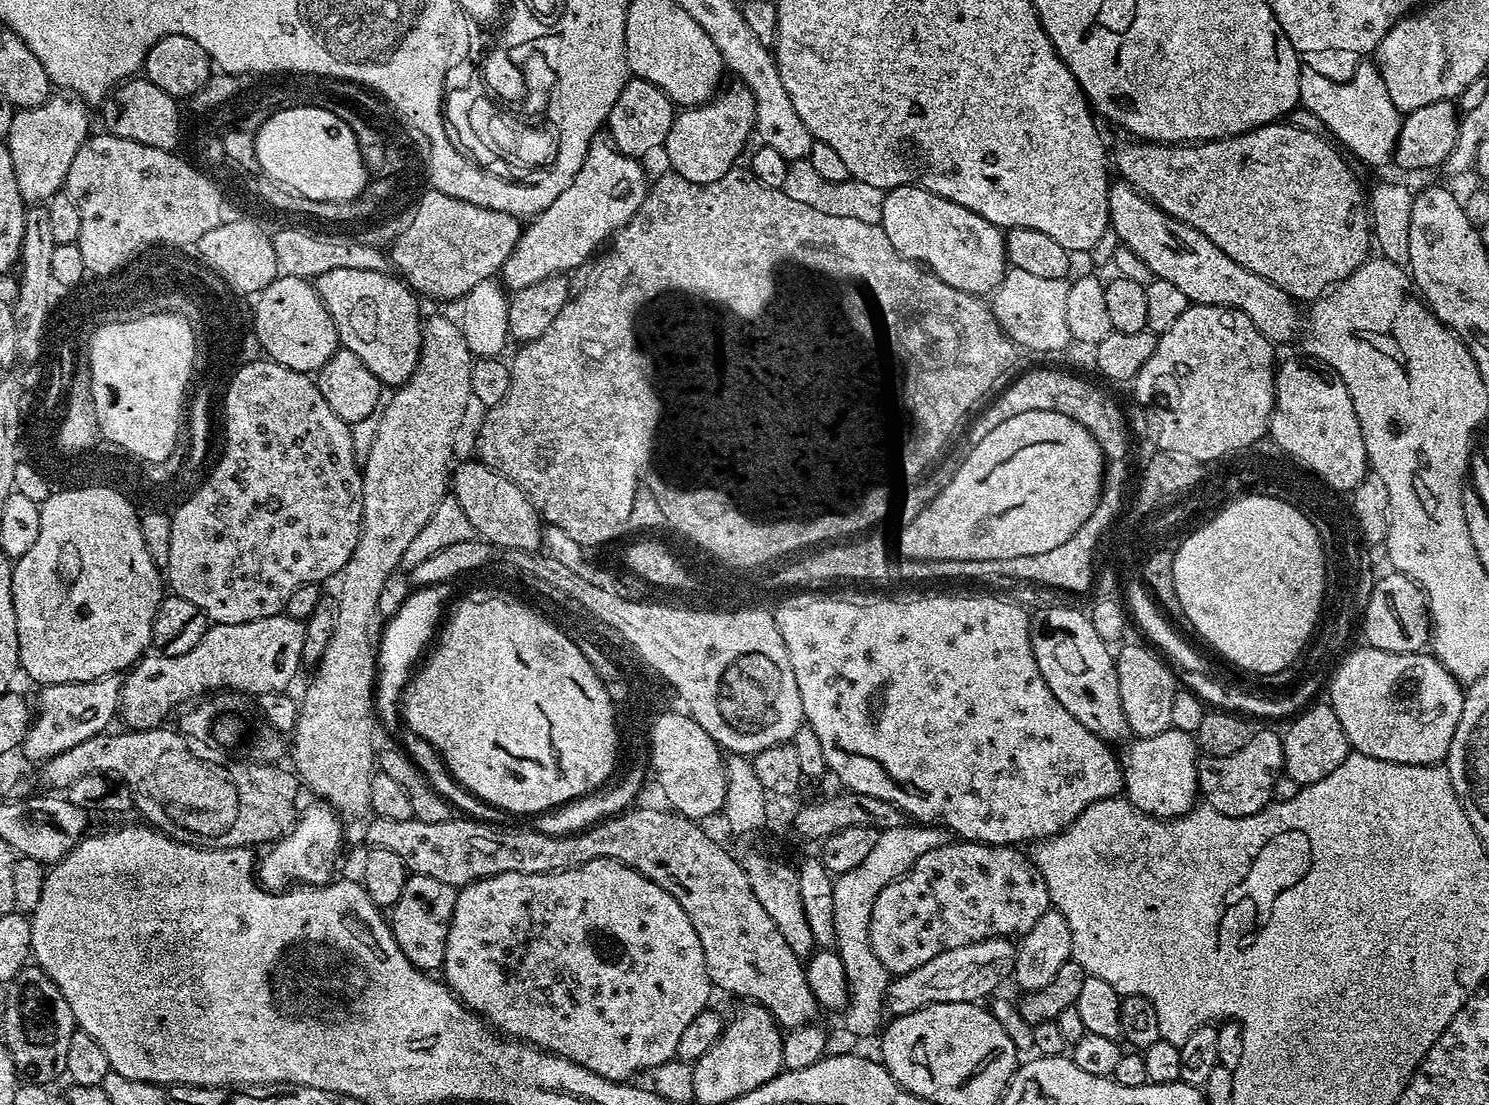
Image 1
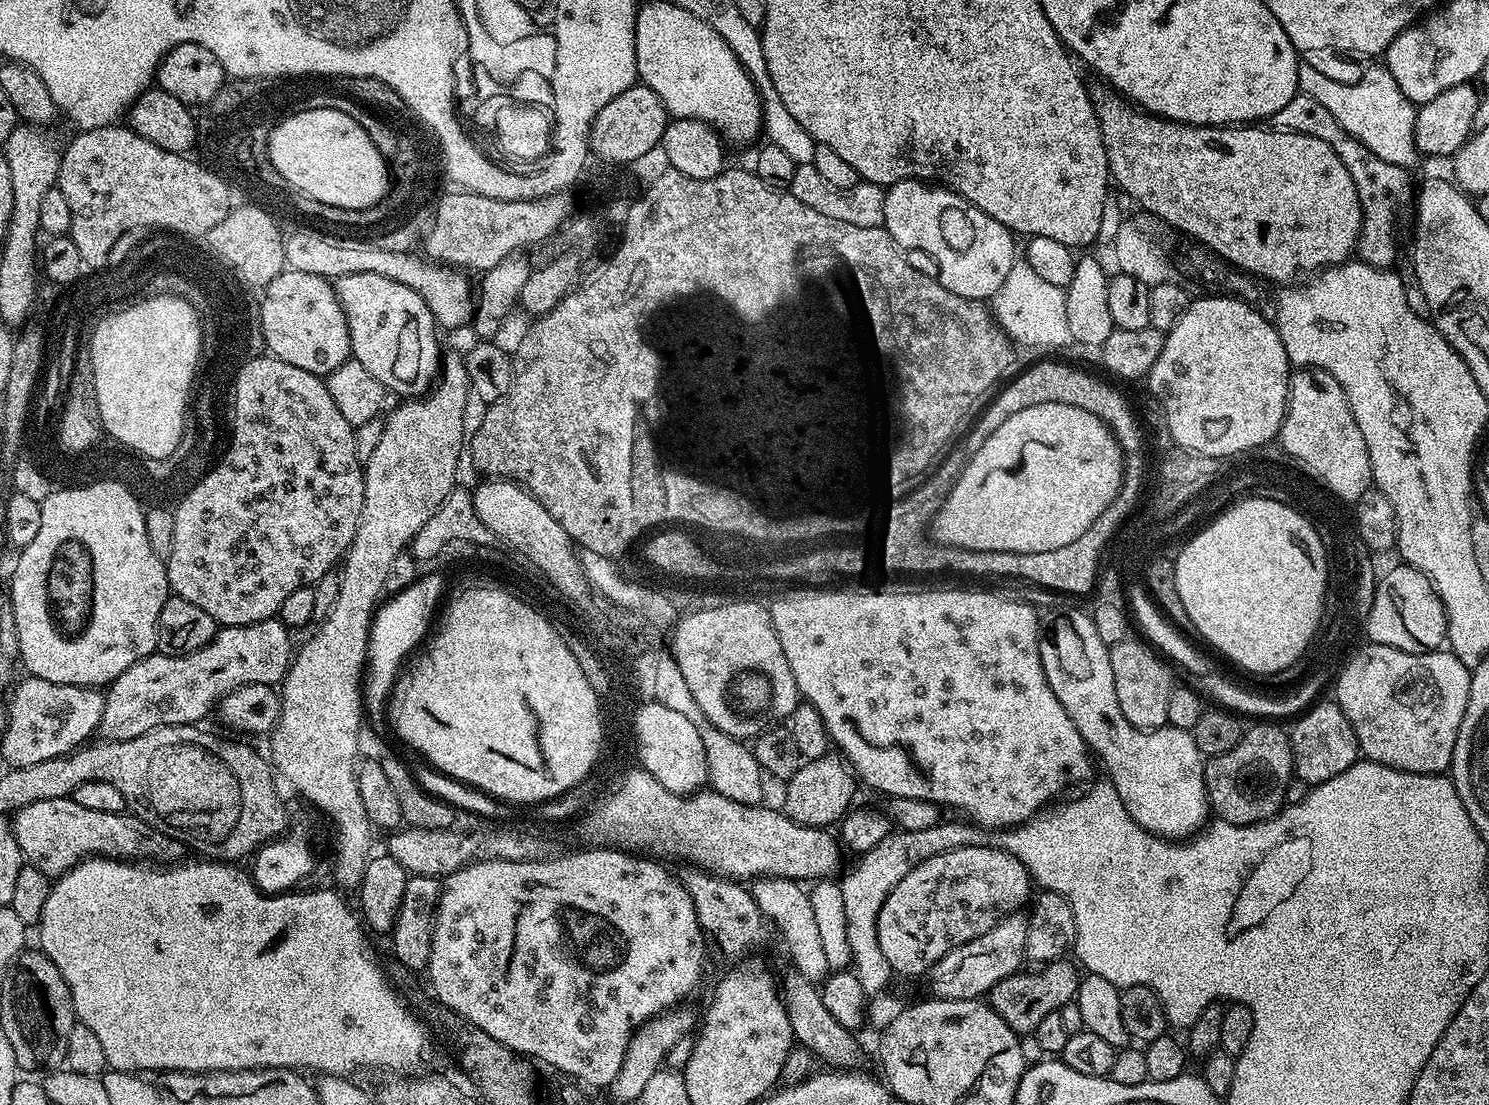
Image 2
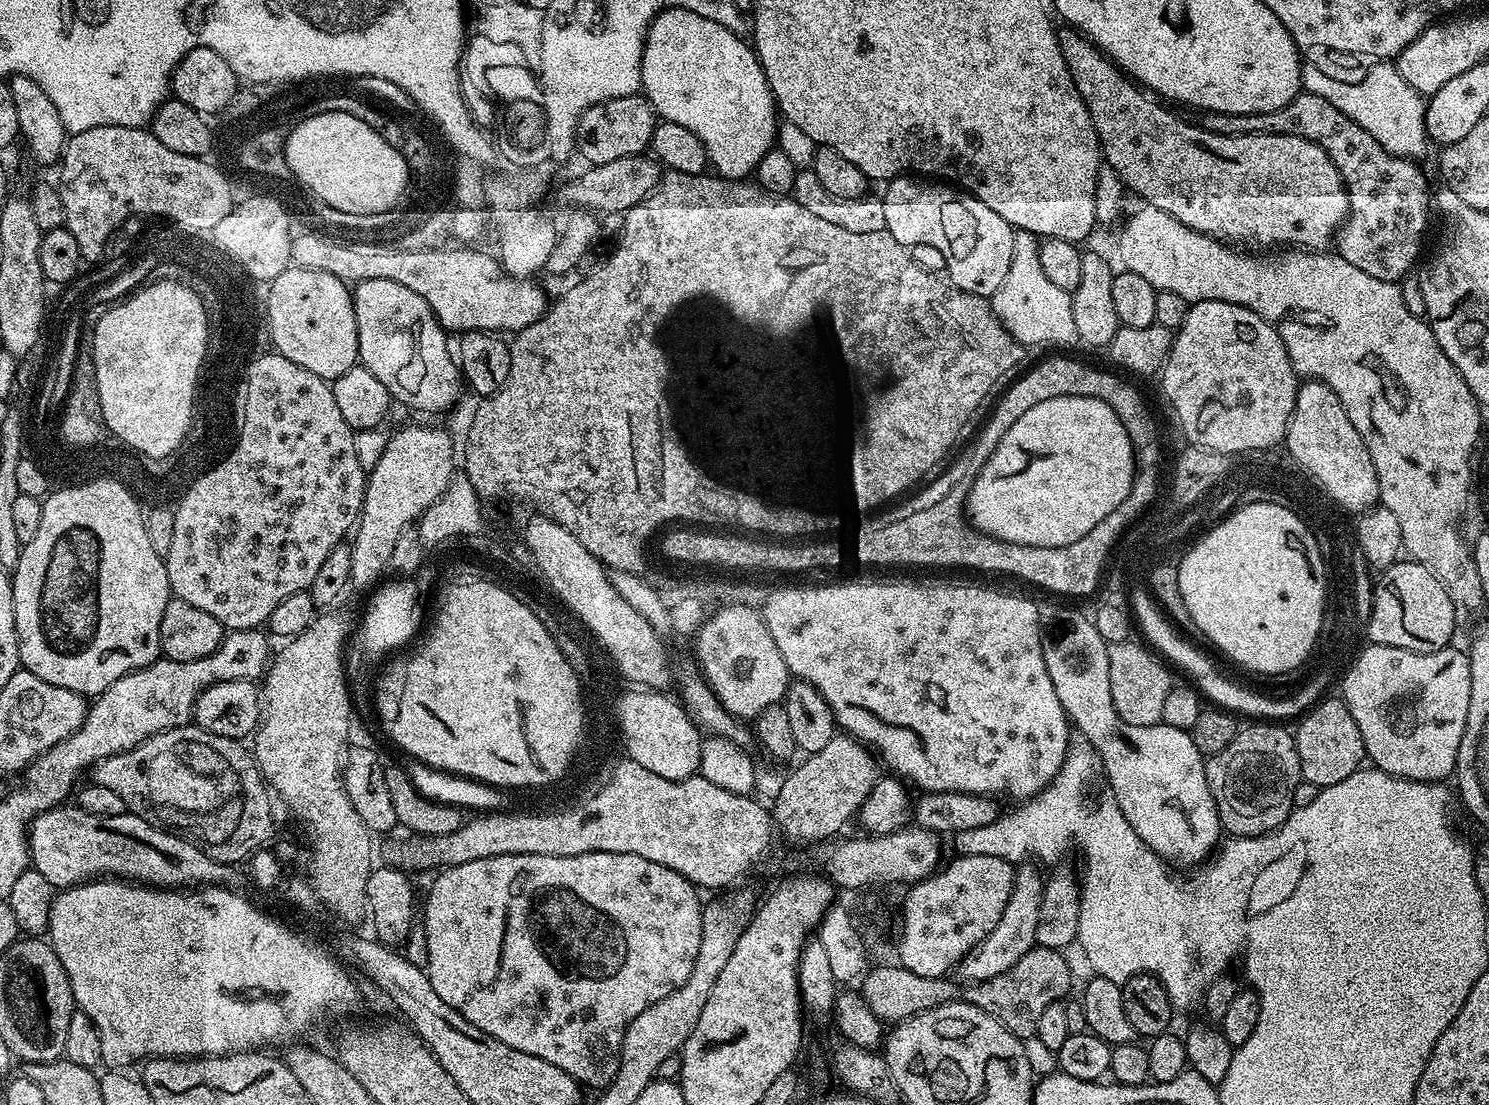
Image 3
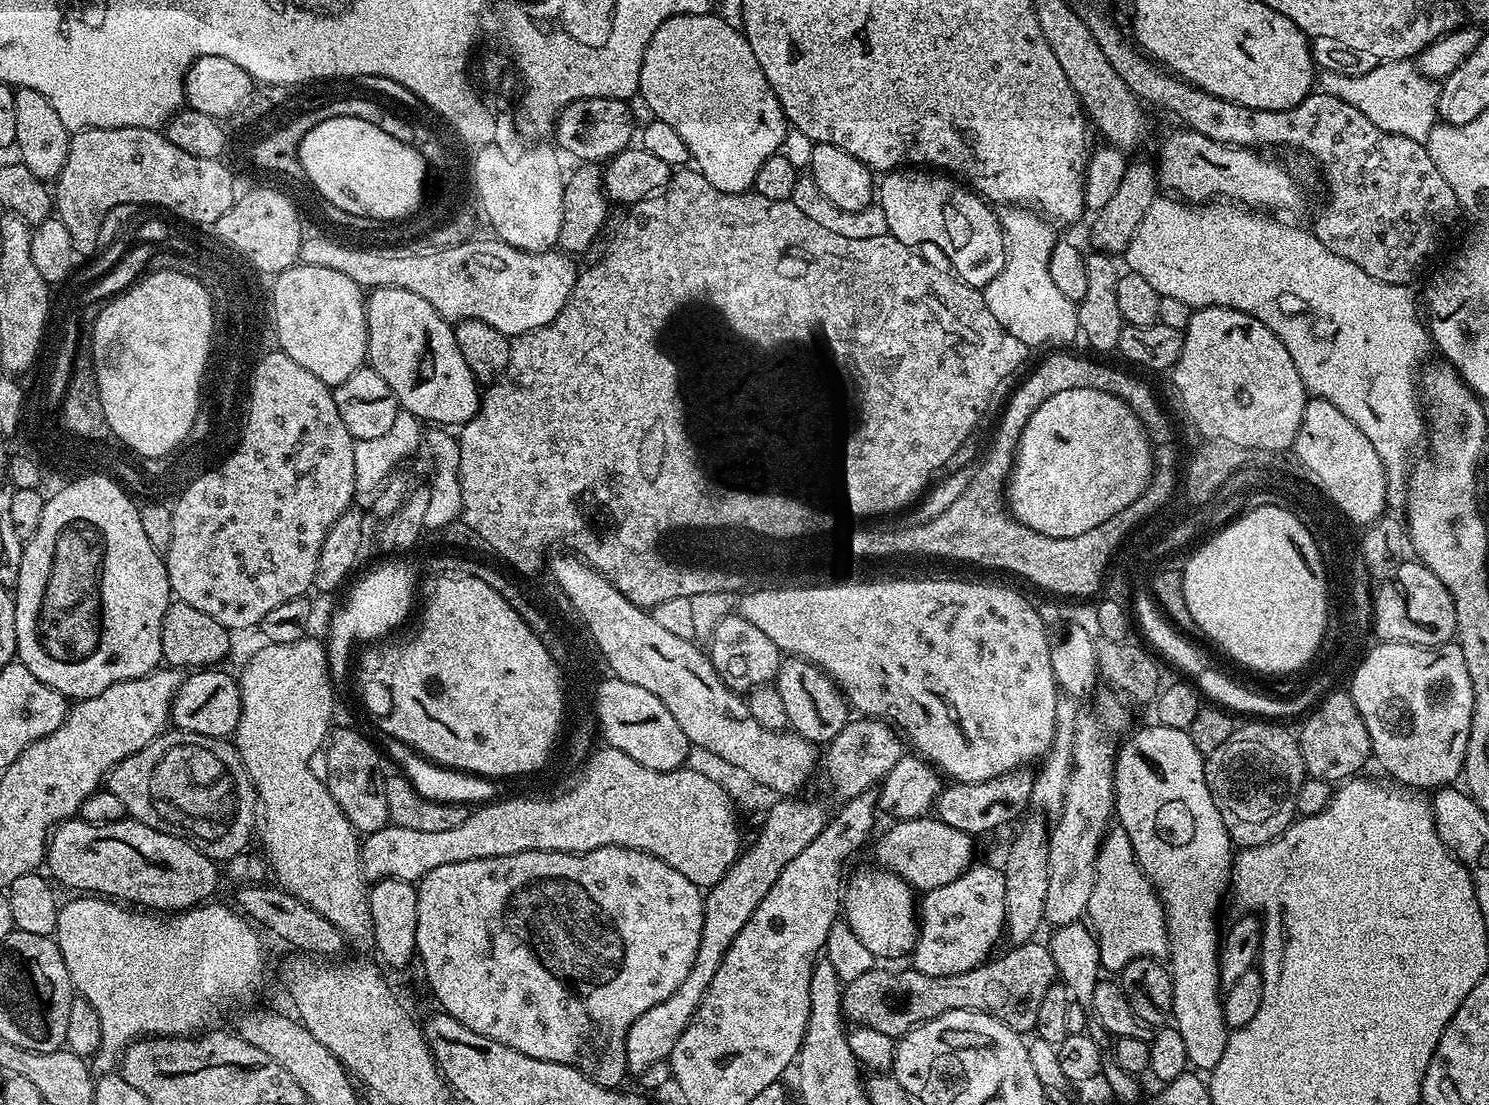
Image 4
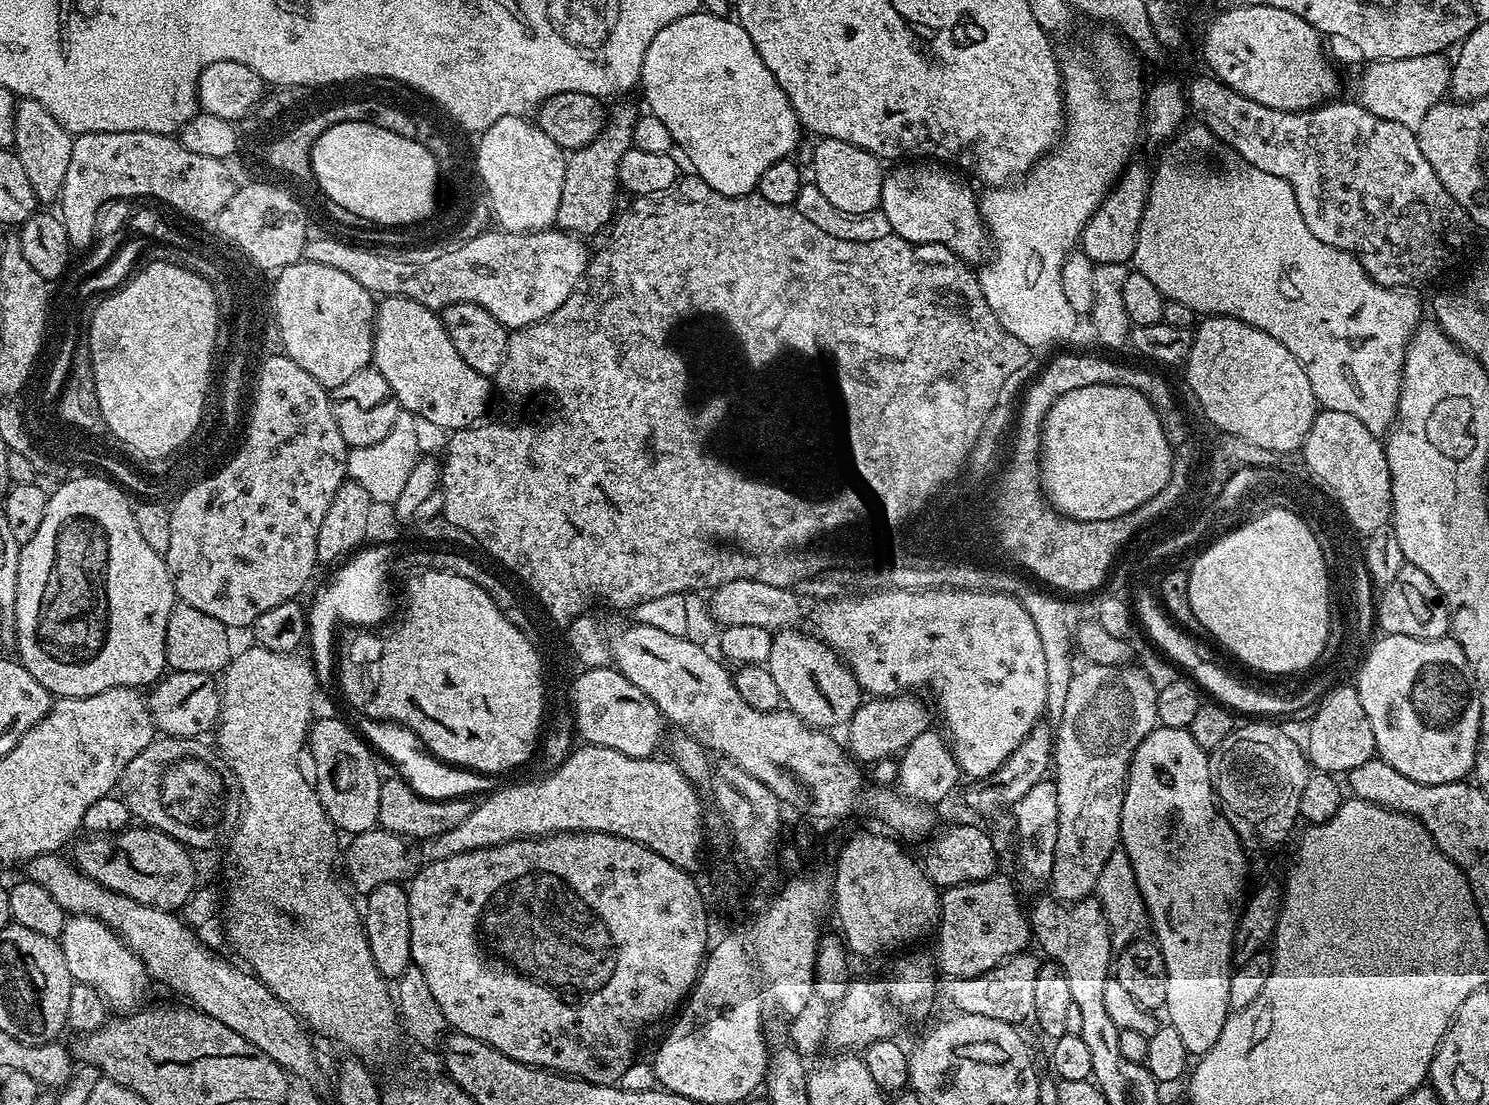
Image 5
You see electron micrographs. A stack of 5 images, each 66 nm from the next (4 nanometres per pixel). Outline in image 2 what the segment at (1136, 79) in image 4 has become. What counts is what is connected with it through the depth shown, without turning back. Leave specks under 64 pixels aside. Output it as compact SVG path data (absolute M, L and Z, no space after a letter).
M1303 94L1290 98L1290 102L1282 106L1282 110L1272 115L1270 124L1271 127L1285 132L1301 132L1310 134L1314 138L1322 138L1322 142L1326 142L1326 146L1330 146L1334 154L1342 158L1342 166L1346 166L1346 170L1350 170L1350 178L1354 178L1354 186L1358 190L1360 199L1360 209L1364 215L1364 221L1360 227L1359 259L1369 264L1371 268L1391 269L1395 265L1392 263L1396 260L1396 244L1392 241L1392 223L1395 222L1396 216L1402 215L1407 208L1409 211L1414 200L1414 180L1412 184L1411 178L1408 177L1409 169L1399 168L1390 162L1382 162L1378 154L1370 154L1370 150L1366 150L1362 142L1354 139L1337 122L1334 114L1330 114L1326 106L1322 106L1322 102Z

